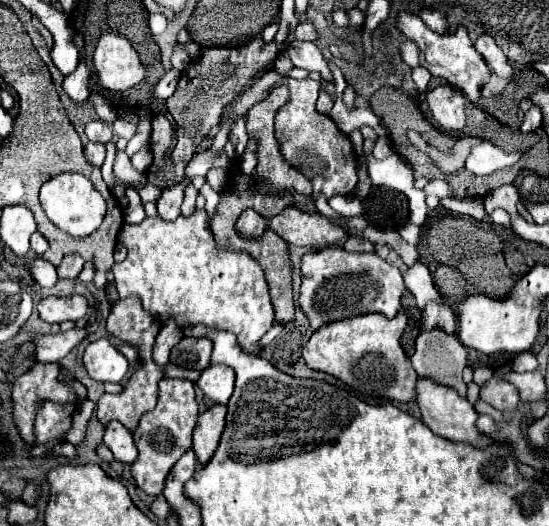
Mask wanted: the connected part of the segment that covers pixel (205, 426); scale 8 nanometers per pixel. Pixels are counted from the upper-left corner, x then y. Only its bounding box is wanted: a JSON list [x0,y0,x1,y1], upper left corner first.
[192,406,226,464]

